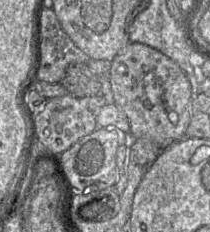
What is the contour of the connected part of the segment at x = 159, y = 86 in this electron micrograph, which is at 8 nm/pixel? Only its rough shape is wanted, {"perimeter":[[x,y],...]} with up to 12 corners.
{"perimeter":[[129,42],[111,61],[134,138],[186,137],[194,95],[176,62]]}

